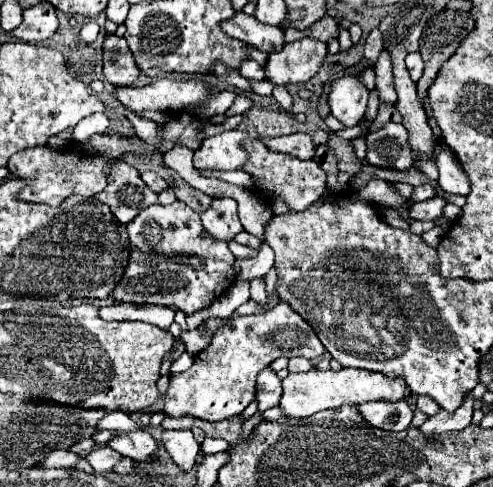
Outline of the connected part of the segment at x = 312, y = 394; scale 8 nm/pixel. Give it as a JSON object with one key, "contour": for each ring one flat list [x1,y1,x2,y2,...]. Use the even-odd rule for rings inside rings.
{"contour":[[342,368,338,372,328,370,310,370,304,374,288,374,282,380,282,398,280,398,280,408,284,416,312,416,314,412,326,410,326,408,340,408,344,404,364,404,370,400,400,400,404,398,406,382,402,376,398,378,388,378,380,372,370,372,370,370,358,370,358,368]]}

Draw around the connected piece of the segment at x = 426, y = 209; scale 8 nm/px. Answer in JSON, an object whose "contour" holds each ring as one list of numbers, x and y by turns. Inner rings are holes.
{"contour":[[436,196,426,202,414,202,410,208,410,218,414,220,436,220,442,216,442,208,446,206,446,200]]}

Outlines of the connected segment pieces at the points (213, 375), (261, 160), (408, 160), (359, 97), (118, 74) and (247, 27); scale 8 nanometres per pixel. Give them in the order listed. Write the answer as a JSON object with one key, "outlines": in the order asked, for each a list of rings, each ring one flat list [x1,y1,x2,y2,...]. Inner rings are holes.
{"outlines":[[[286,302,280,310,268,310,264,316,230,316,212,336,210,344,196,354,190,370,170,376,170,388,164,396,164,412,172,416,194,416,202,420,232,418,254,400,256,376,280,356,322,358,326,348,312,326,296,314]],[[248,138,244,142,248,154,250,154,250,160,248,164,242,168,254,176,262,176,268,180,268,198,284,198,284,202,290,206,290,210,294,212,300,212,300,210,306,210,312,202,320,200,324,190,326,190,326,178,324,178,324,170,318,166,316,160,296,160,294,156,288,156,288,154,278,154,278,152,270,152,260,140,252,140]],[[390,120,382,128,368,132,366,136,366,162,372,166,388,166,409,170,414,160,408,144,408,132,402,124]],[[348,74,330,84,328,104,332,116,346,126,356,126,368,104,368,88,362,82,362,74]],[[104,36,104,78,116,86,134,84,140,70,124,36]],[[236,12,232,18,224,20,220,24,222,32,238,38,246,44,256,46,258,50,272,54,278,52,284,46,284,38,282,38,282,28,280,26,268,26,258,22,254,16,244,14,244,12]]]}

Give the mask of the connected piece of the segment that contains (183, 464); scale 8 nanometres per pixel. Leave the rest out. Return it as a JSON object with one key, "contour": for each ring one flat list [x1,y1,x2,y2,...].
{"contour":[[164,430,162,444,164,444,166,452,170,454,170,458,182,470,190,470,194,466,200,446,194,440,194,434,190,430]]}

